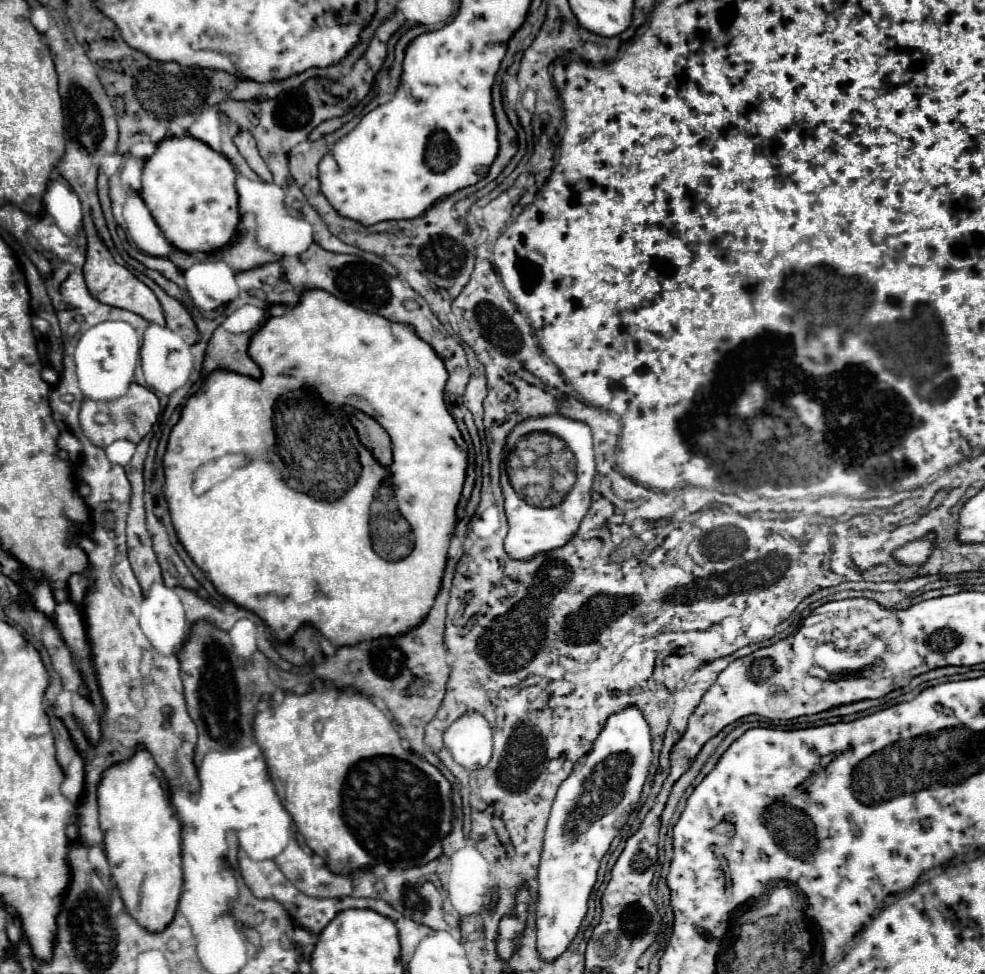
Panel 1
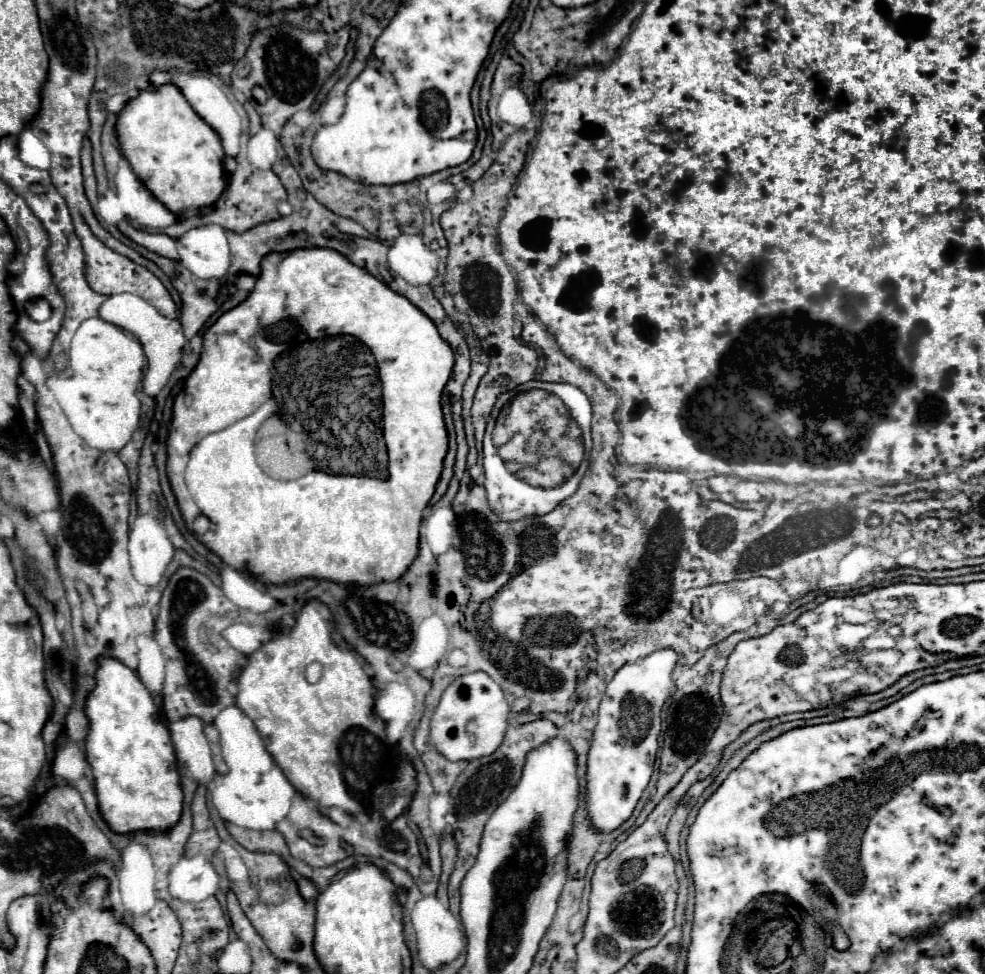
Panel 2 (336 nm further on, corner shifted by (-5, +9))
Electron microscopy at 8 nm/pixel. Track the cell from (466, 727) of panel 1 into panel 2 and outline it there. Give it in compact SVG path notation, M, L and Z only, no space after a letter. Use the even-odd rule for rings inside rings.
M486 672L464 674L456 678L442 694L430 724L430 742L448 760L476 760L490 756L504 738L510 706L500 690L500 684Z

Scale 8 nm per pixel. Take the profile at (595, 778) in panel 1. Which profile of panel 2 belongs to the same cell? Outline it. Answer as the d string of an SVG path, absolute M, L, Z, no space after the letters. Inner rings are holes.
M660 648L648 656L628 662L610 680L606 694L600 702L598 724L588 752L588 814L596 830L612 832L626 822L644 788L650 782L652 766L658 752L660 736L660 710L668 698L672 672L680 656L674 648Z

